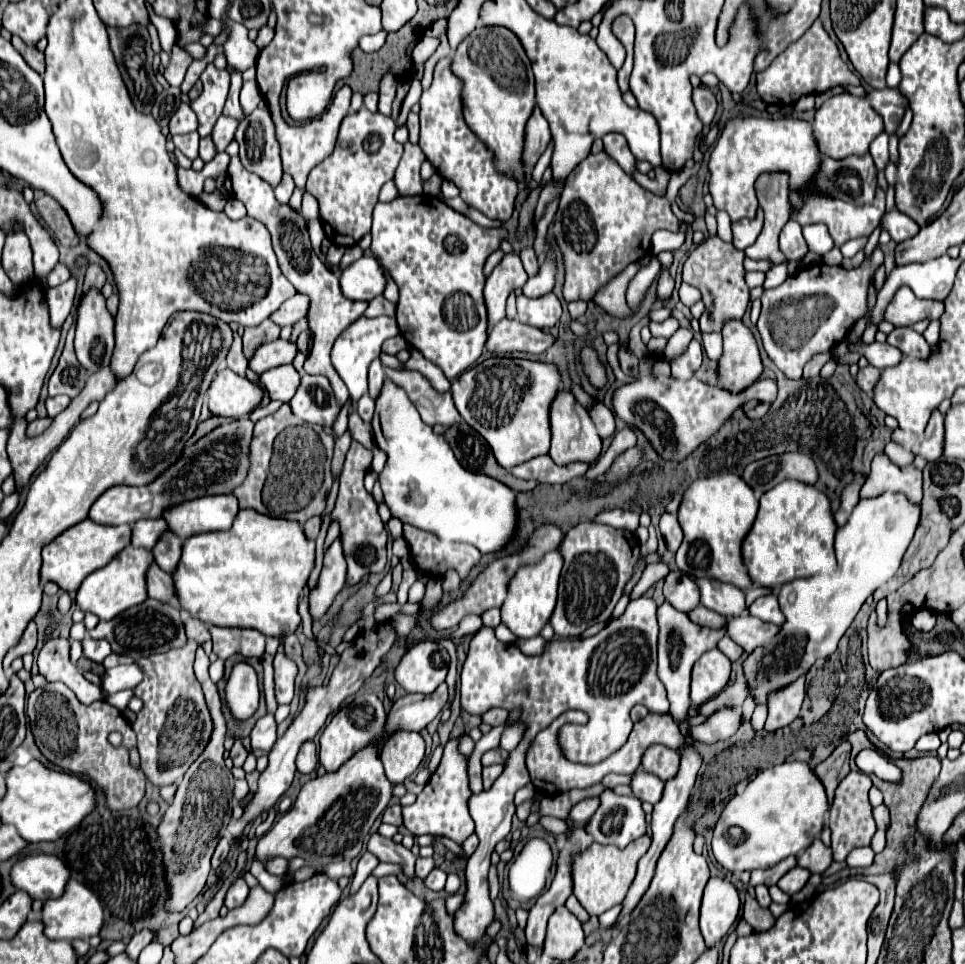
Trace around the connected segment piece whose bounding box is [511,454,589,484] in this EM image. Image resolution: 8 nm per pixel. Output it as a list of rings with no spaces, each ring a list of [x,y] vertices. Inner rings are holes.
[[[545,454],[545,456],[537,456],[529,462],[523,462],[519,466],[513,466],[511,474],[517,478],[523,478],[523,480],[535,480],[541,484],[565,484],[571,478],[585,474],[587,468],[589,468],[589,464],[585,464],[585,462],[557,466],[555,462],[551,462],[549,454]]]

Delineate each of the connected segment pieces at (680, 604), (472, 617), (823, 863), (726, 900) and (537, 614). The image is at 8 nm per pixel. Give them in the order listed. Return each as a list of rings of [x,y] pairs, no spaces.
[[[671,570],[665,576],[663,596],[665,596],[665,602],[673,604],[673,608],[681,612],[687,612],[699,606],[697,584],[693,584],[693,580],[681,570]]]
[[[467,614],[461,622],[459,622],[459,626],[457,626],[457,631],[453,632],[450,636],[442,635],[436,641],[452,638],[461,638],[463,636],[467,636],[467,634],[475,634],[477,630],[481,628],[481,618],[477,616],[477,614]]]
[[[815,838],[813,840],[813,846],[809,846],[807,850],[803,850],[799,856],[797,856],[797,864],[807,868],[809,872],[813,874],[821,874],[829,868],[831,864],[831,848],[827,848],[821,838]]]
[[[709,878],[703,894],[703,904],[701,904],[701,934],[705,938],[705,946],[707,948],[717,946],[721,938],[731,930],[737,916],[739,916],[739,894],[735,886],[723,878]]]
[[[557,546],[553,552],[543,554],[539,562],[519,566],[517,574],[513,574],[513,578],[509,580],[507,596],[501,606],[501,622],[517,638],[533,638],[549,622],[555,608],[555,600],[557,600],[557,582],[559,582],[561,566],[563,566],[563,558]]]

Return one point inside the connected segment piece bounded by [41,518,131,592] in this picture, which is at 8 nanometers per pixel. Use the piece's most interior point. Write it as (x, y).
(70, 558)

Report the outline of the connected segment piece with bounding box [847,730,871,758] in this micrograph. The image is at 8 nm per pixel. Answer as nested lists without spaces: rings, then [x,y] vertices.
[[[857,730],[857,732],[853,732],[853,736],[849,734],[847,736],[847,740],[851,742],[851,746],[853,746],[853,752],[851,752],[851,756],[855,758],[855,754],[857,752],[861,752],[863,748],[869,748],[871,746],[871,742],[867,740],[867,736],[865,736],[865,732],[863,730]]]

